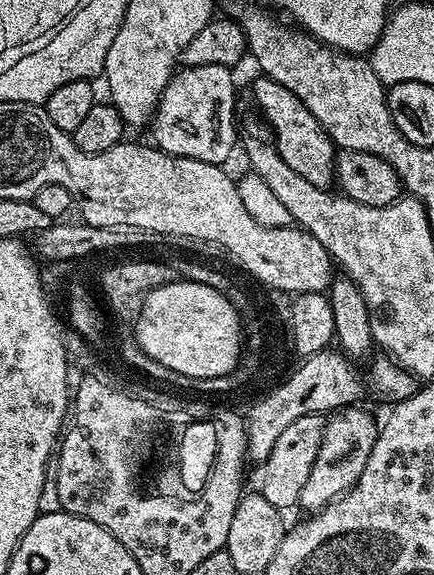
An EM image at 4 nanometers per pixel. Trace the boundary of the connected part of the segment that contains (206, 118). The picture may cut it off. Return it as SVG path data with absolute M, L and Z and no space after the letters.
M188 65L179 68L164 87L158 100L158 108L152 114L153 144L174 157L200 159L204 163L225 166L230 152L236 149L236 142L240 137L236 117L234 121L234 77L230 73L233 72L224 65L209 65L208 67Z

